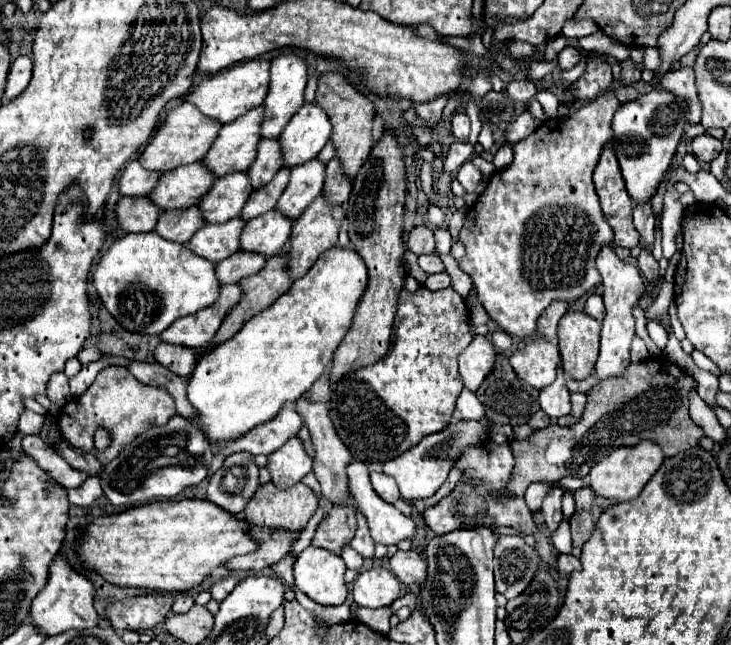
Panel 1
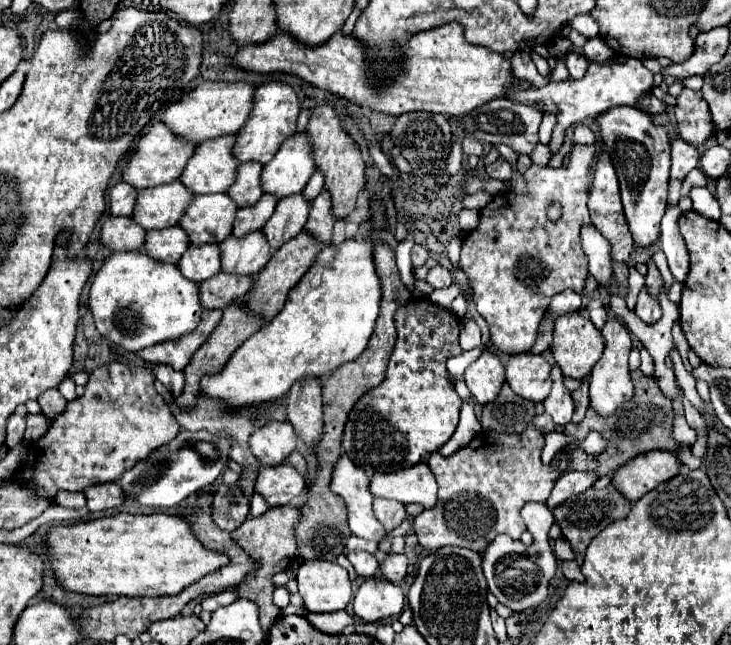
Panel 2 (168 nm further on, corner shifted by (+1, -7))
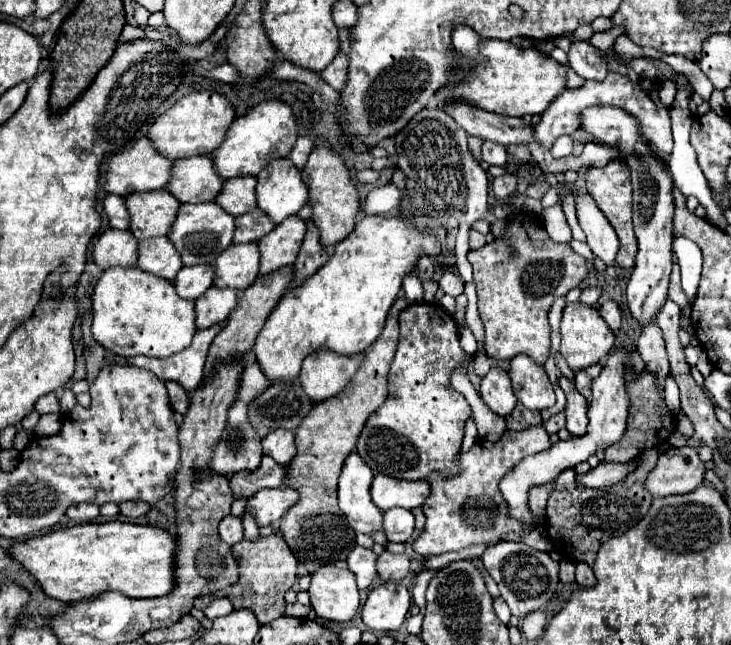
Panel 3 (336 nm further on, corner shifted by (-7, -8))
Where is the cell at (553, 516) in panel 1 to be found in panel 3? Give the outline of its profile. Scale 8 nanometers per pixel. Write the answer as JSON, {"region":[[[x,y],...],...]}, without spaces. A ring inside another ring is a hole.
{"region":[[[633,460],[629,464],[627,462],[625,464],[601,462],[597,468],[589,470],[589,474],[581,476],[577,480],[577,484],[589,486],[589,488],[607,488],[607,486],[621,482],[621,478],[627,478],[627,474],[631,474],[635,468],[637,468],[637,460]]]}

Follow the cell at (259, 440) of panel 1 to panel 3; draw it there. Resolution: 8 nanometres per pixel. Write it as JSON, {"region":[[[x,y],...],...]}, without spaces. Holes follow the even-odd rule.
{"region":[[[273,430],[263,438],[263,452],[277,464],[289,464],[295,456],[295,436],[291,430]]]}

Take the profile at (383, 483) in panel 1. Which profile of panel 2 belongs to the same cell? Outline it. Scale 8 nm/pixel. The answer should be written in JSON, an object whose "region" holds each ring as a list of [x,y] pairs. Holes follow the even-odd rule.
{"region":[[[375,497],[373,499],[373,511],[377,515],[377,519],[383,523],[383,527],[387,531],[395,529],[405,517],[405,507],[399,503],[399,501],[393,501],[393,499],[381,499],[381,497]]]}

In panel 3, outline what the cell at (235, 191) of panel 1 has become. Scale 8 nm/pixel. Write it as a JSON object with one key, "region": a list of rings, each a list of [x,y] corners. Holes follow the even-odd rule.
{"region":[[[201,202],[201,204],[181,204],[177,218],[173,222],[167,238],[175,246],[175,250],[181,256],[183,266],[193,266],[193,264],[213,264],[217,256],[231,246],[233,230],[235,230],[235,218],[227,214],[221,206],[215,202]]]}

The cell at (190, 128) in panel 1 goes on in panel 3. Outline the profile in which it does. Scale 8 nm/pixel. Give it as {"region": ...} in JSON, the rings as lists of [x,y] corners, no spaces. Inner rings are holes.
{"region":[[[143,136],[107,160],[103,188],[109,194],[117,194],[117,196],[129,196],[131,192],[143,192],[143,190],[161,190],[161,188],[165,188],[165,184],[171,178],[171,166],[173,166],[173,162],[169,158],[157,154],[151,148],[149,138]]]}

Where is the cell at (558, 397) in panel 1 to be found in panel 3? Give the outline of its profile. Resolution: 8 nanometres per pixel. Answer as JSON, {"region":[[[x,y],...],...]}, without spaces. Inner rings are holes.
{"region":[[[565,376],[559,378],[559,386],[563,388],[565,396],[567,396],[567,406],[565,406],[565,414],[567,414],[567,430],[573,436],[583,436],[587,430],[587,400],[577,392],[575,384],[571,380],[567,380]]]}

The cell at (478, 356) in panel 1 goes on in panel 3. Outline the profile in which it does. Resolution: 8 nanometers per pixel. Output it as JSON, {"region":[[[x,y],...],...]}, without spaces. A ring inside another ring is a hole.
{"region":[[[491,368],[487,372],[487,376],[481,380],[479,394],[483,402],[499,416],[509,416],[513,412],[513,406],[517,404],[509,374],[501,368]]]}

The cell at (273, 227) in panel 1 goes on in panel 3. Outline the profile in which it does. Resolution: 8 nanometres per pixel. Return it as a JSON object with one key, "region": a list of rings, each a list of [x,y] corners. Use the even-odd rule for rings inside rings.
{"region":[[[231,244],[213,264],[213,286],[245,290],[259,272],[257,244]]]}

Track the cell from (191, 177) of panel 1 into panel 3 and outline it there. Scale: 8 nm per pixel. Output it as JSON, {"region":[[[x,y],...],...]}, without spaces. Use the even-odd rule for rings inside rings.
{"region":[[[153,190],[129,194],[125,198],[125,206],[131,218],[129,230],[137,240],[145,240],[167,236],[181,204],[167,190]]]}

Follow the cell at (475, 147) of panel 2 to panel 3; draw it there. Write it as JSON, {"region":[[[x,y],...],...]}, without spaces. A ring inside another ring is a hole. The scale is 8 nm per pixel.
{"region":[[[485,142],[483,144],[483,160],[493,166],[505,166],[507,164],[507,148],[497,142]]]}

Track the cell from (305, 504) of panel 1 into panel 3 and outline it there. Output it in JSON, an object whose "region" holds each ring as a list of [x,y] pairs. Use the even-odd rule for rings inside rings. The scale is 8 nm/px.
{"region":[[[271,534],[269,538],[259,536],[257,542],[241,540],[233,548],[233,558],[239,564],[239,580],[227,590],[227,598],[233,602],[233,608],[251,610],[259,624],[269,624],[271,620],[285,614],[283,594],[297,580],[297,558],[291,554],[287,542],[281,534]]]}

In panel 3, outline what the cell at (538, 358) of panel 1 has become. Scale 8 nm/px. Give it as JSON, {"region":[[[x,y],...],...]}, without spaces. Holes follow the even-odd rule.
{"region":[[[519,354],[509,364],[509,378],[517,400],[529,410],[545,410],[555,404],[553,384],[545,368],[535,364],[527,354]]]}

